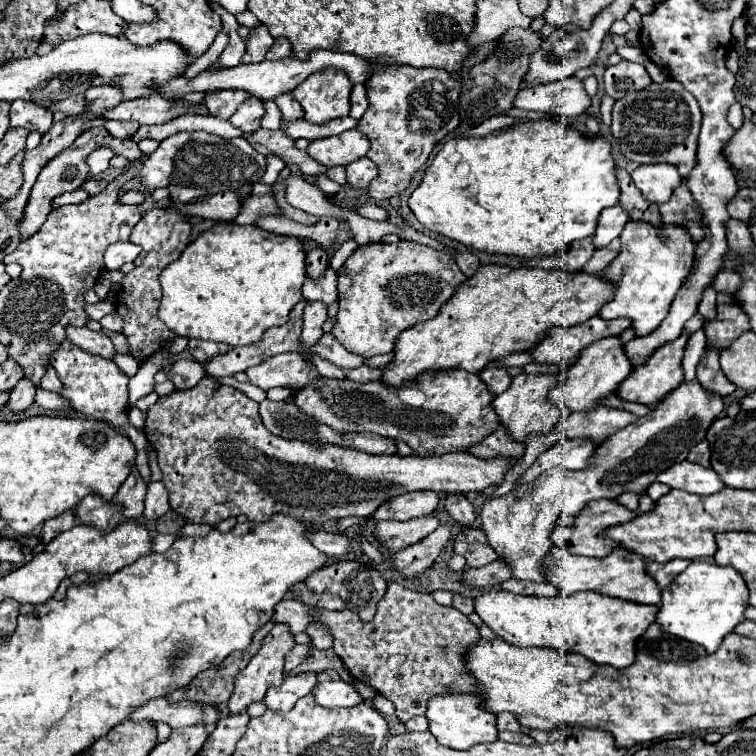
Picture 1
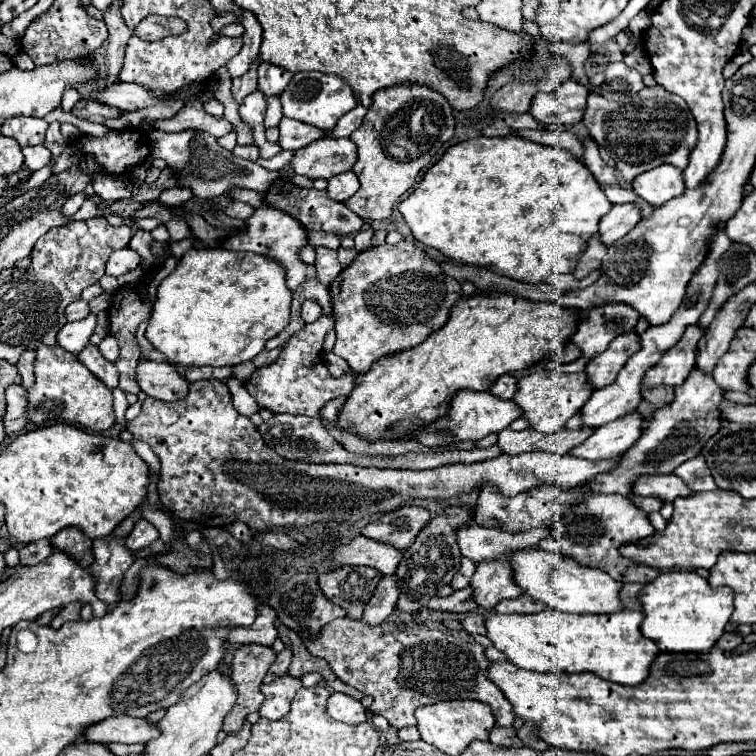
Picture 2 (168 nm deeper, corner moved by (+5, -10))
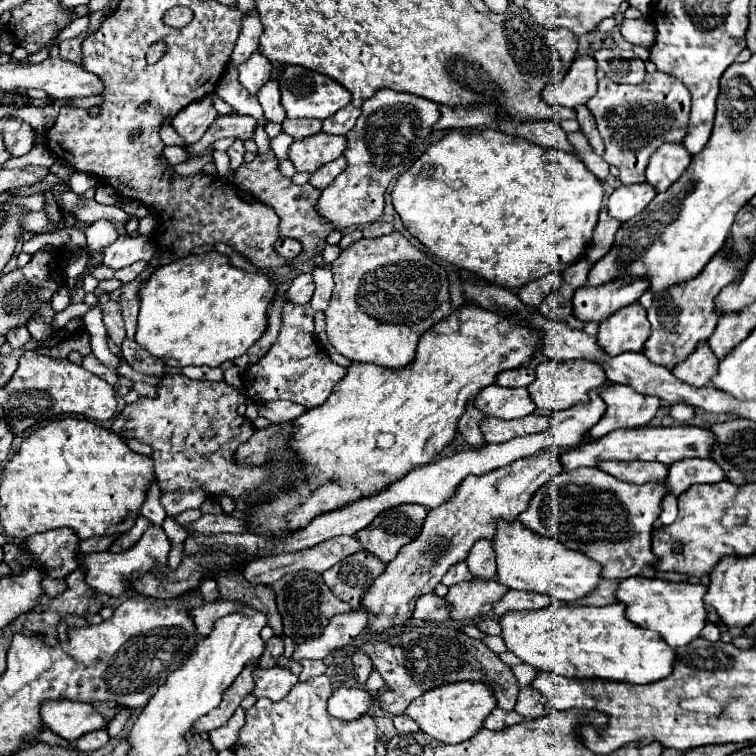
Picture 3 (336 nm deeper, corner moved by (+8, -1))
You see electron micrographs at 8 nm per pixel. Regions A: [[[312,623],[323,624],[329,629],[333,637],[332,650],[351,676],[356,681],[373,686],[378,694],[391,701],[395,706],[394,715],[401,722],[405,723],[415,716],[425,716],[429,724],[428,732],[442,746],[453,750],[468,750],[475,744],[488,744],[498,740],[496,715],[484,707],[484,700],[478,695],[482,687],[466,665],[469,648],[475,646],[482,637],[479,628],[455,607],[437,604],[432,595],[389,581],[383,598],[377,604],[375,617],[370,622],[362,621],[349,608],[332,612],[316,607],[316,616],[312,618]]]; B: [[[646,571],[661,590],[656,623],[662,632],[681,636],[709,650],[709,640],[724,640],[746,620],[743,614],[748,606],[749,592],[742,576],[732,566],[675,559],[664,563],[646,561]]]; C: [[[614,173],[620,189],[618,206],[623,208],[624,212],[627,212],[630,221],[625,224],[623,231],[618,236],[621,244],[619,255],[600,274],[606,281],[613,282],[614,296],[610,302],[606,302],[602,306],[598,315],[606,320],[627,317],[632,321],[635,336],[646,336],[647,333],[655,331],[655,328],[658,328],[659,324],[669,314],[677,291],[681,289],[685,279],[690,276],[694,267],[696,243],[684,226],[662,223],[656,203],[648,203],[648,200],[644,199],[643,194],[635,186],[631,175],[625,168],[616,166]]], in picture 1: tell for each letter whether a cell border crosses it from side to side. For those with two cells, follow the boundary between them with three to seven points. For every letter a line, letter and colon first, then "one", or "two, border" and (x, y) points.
A: two, border (477, 693), (465, 692), (434, 695), (426, 702), (425, 715)
B: two, border (691, 563), (675, 577), (661, 590)
C: two, border (630, 220), (650, 222), (656, 226), (662, 224)

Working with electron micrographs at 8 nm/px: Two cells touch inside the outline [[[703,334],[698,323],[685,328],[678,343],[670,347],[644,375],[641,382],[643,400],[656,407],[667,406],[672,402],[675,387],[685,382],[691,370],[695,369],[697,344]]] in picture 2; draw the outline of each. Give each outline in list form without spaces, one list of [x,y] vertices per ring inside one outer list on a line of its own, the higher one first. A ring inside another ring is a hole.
[[[698,323],[685,328],[678,343],[670,347],[662,359],[646,372],[641,382],[642,390],[657,389],[657,386],[670,386],[675,389],[685,382],[691,370],[695,369],[697,344],[703,334],[704,331]]]
[[[657,386],[657,389],[645,389],[641,393],[642,399],[656,407],[667,406],[674,398],[674,389],[670,386]]]

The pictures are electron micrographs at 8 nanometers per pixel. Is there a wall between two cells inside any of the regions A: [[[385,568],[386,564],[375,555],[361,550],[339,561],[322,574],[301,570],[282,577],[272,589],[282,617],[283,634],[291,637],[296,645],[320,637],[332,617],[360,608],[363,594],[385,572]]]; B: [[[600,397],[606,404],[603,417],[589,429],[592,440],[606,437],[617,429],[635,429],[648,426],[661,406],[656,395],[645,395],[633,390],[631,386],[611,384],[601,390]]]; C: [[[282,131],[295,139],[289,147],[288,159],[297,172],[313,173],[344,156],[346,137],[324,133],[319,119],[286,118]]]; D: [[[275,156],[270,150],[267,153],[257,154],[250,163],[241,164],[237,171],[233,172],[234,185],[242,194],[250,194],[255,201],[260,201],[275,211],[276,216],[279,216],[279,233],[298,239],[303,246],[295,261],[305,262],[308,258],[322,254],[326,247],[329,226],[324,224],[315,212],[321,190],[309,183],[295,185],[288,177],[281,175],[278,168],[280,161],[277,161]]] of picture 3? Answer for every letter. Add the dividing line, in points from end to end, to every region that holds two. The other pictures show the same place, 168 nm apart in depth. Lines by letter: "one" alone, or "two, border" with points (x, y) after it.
A: two, border (322, 574), (321, 578), (326, 586), (352, 609)
B: one
C: two, border (322, 130), (308, 136), (295, 140)
D: one

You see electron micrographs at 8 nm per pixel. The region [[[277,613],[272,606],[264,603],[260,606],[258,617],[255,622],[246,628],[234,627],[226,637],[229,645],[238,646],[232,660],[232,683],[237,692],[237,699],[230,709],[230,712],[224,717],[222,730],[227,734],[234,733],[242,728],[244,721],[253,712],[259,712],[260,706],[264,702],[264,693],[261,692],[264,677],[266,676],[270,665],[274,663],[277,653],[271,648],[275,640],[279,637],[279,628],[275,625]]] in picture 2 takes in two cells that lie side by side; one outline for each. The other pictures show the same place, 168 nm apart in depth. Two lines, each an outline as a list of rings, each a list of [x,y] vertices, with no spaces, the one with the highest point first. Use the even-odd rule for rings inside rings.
[[[264,603],[260,606],[255,622],[246,628],[234,627],[226,637],[229,645],[262,644],[272,646],[279,637],[279,628],[275,625],[277,613],[272,606]]]
[[[245,644],[239,645],[235,650],[232,660],[232,683],[237,692],[237,699],[230,709],[230,712],[224,717],[222,730],[227,734],[234,733],[242,728],[244,721],[253,712],[259,712],[260,706],[264,702],[264,693],[261,692],[264,677],[266,676],[270,665],[274,663],[277,653],[271,646],[262,644]]]

